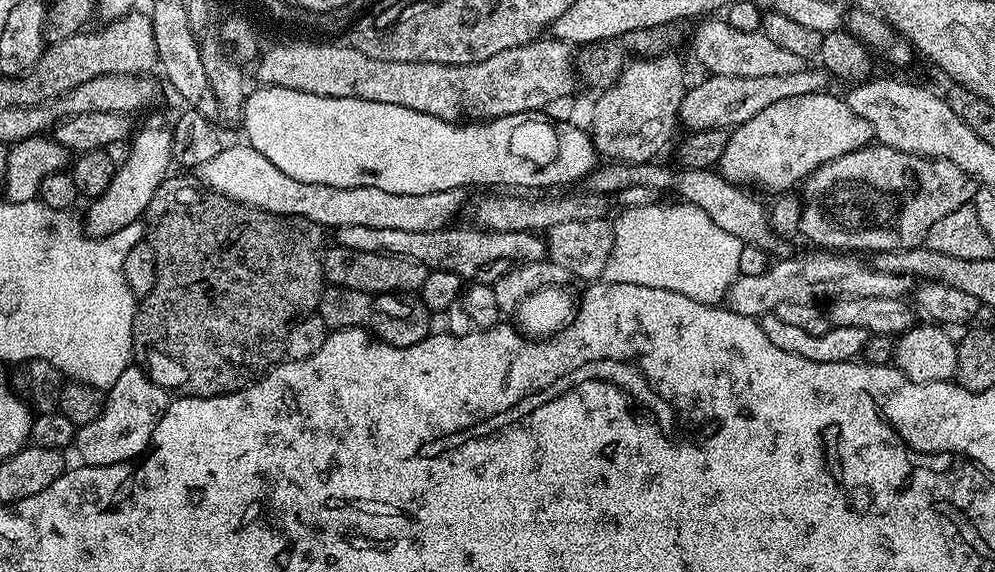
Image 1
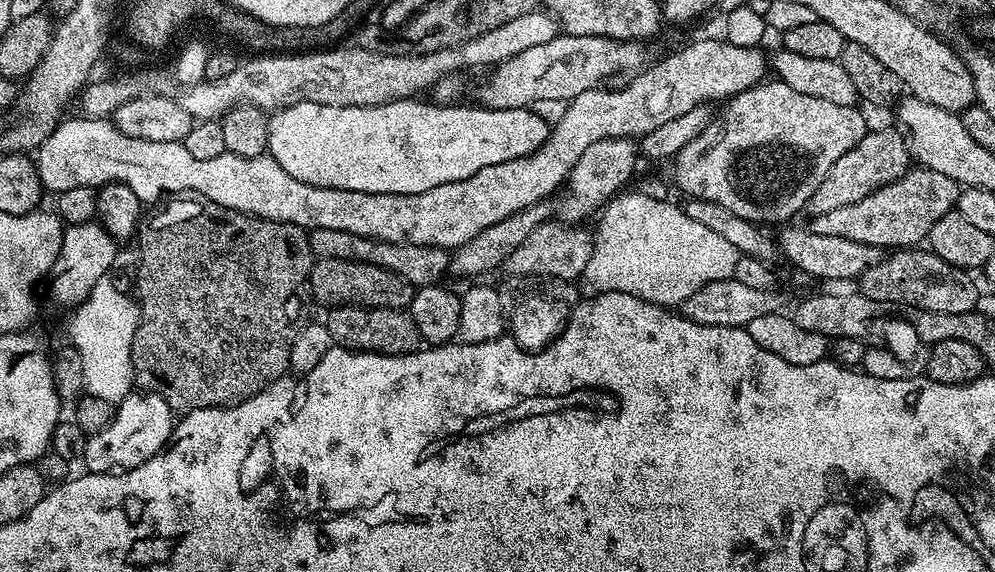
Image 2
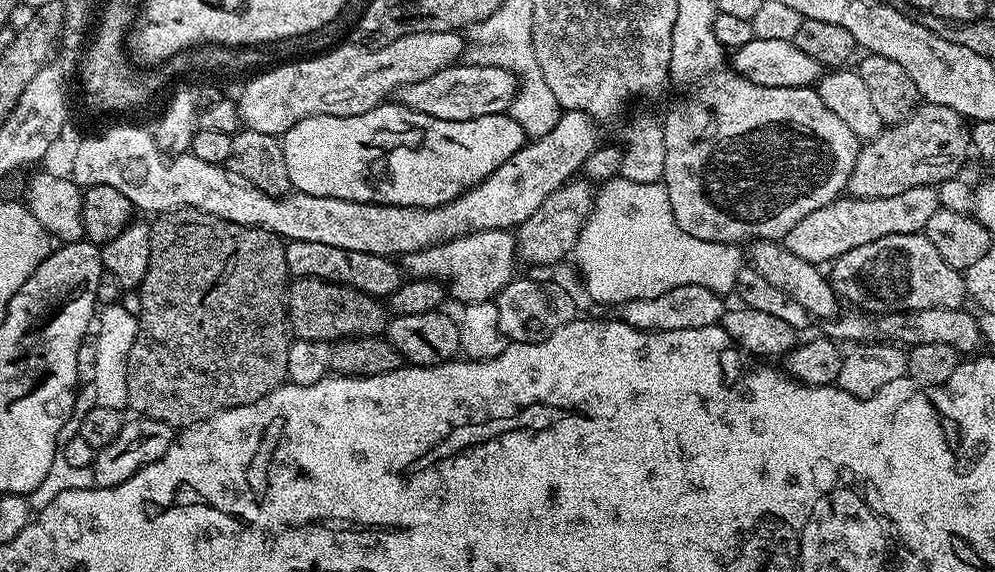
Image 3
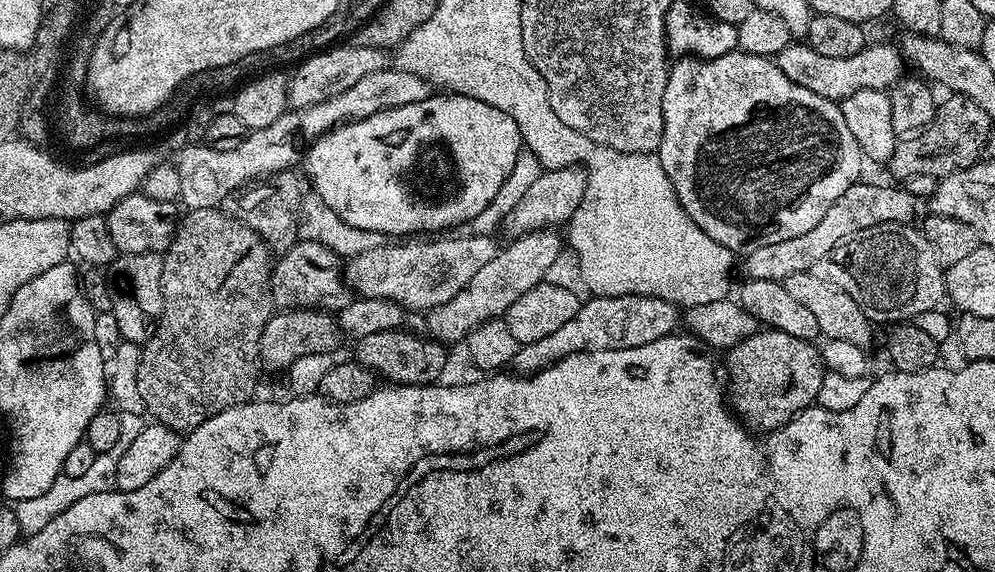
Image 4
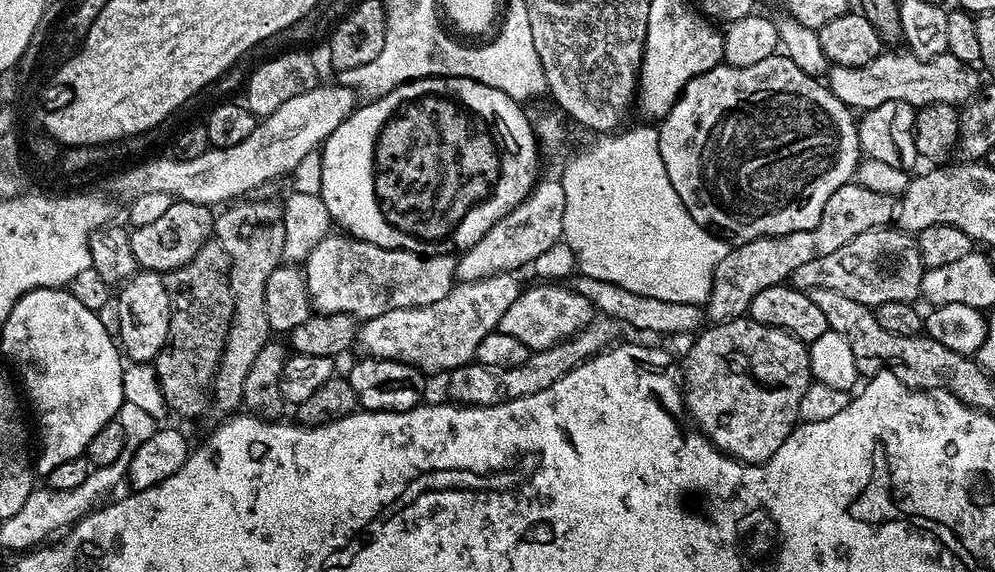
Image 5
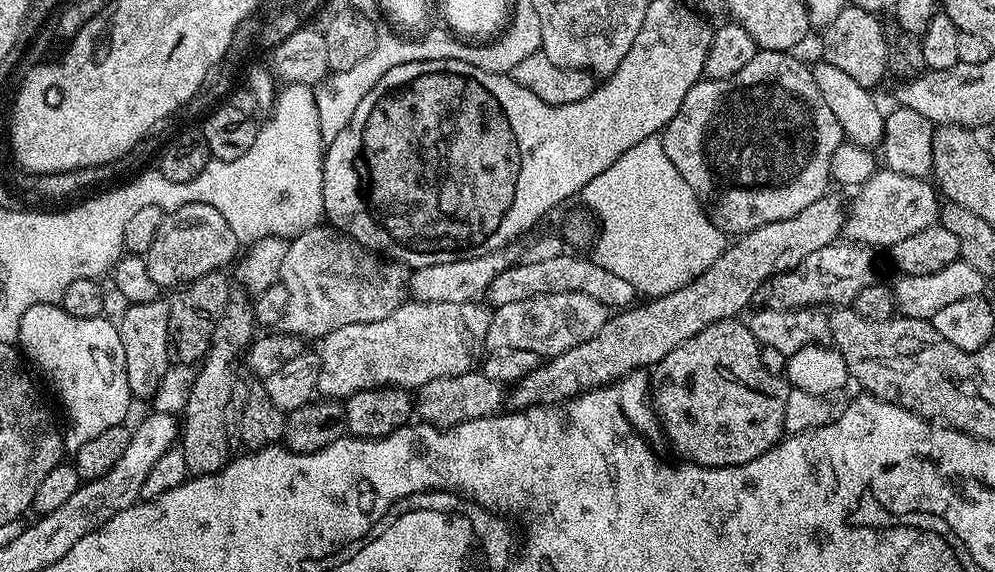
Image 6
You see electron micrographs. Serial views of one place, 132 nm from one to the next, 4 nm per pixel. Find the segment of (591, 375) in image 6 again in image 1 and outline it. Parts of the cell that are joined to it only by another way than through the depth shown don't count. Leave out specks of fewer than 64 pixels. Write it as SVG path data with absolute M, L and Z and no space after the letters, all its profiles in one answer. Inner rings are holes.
M879 142L826 162L803 181L803 188L800 224L803 238L805 236L812 243L809 245L820 250L847 250L852 254L905 252L919 248L927 241L930 226L934 226L934 222L938 222L945 214L958 210L958 206L973 203L978 191L976 179L966 174L966 170L958 170L954 162L911 156L909 152L894 150Z

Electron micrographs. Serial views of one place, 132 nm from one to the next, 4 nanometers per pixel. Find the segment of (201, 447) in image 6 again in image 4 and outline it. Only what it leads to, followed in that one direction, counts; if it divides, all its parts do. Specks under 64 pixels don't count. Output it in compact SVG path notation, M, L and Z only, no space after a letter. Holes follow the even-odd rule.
M295 171L275 172L273 176L261 178L237 192L226 194L222 210L227 216L232 216L238 222L250 226L267 242L273 253L279 254L290 250L300 239L299 224L302 202L306 193L306 184L296 177ZM304 183L304 184L303 184Z

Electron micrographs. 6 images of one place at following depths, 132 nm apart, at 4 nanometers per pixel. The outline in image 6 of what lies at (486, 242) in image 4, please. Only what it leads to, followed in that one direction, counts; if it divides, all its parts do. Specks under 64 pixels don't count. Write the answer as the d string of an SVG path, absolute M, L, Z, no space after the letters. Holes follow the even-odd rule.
M307 228L291 237L287 246L279 283L286 286L288 295L282 328L292 336L322 338L334 330L342 330L342 326L379 322L405 303L409 291L405 265L381 259L371 248L363 248L339 228Z

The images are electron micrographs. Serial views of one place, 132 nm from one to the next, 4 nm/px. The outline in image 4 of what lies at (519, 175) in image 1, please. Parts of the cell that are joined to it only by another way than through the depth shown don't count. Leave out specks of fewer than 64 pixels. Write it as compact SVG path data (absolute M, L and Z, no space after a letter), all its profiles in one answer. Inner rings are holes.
M430 94L422 102L382 110L370 118L342 124L313 140L306 152L307 179L311 191L350 226L380 231L387 238L444 234L481 214L514 170L521 151L520 131L510 114L502 114L502 110L478 102L478 98Z

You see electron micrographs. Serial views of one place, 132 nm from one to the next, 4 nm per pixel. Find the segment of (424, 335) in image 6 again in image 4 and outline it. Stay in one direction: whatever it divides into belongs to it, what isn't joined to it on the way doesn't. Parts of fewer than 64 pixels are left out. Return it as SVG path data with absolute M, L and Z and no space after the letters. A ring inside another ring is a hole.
M542 228L511 239L505 248L503 245L494 254L494 258L490 258L490 262L486 262L486 266L482 266L482 270L478 270L474 278L470 278L468 286L454 294L454 298L450 298L450 302L428 309L427 335L452 346L455 340L463 341L467 338L479 324L503 317L510 306L514 306L514 302L518 302L518 298L526 294L526 290L534 290L534 286L545 283L546 270L550 270L551 263L562 247L562 236L558 233L560 232L552 228Z

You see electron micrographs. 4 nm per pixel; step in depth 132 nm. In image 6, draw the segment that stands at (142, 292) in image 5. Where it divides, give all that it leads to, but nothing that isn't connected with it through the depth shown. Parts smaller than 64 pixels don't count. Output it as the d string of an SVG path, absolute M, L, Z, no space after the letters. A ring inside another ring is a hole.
M161 298L154 302L129 304L125 314L118 320L122 350L126 350L126 378L137 401L151 401L155 397L162 378L170 367L170 306L168 300Z

